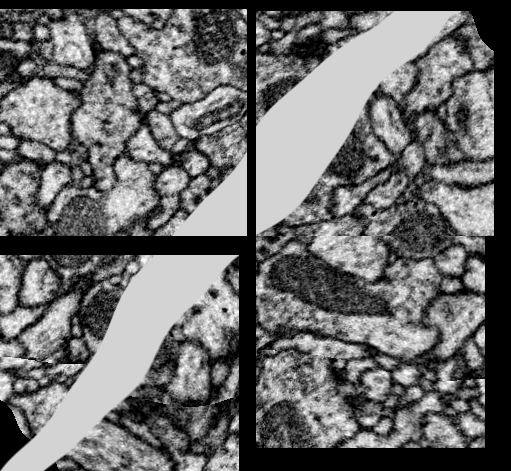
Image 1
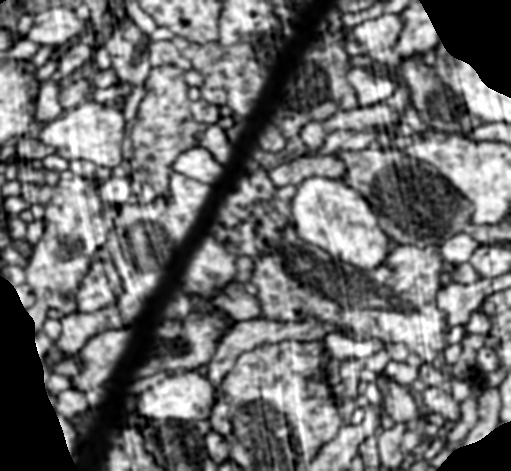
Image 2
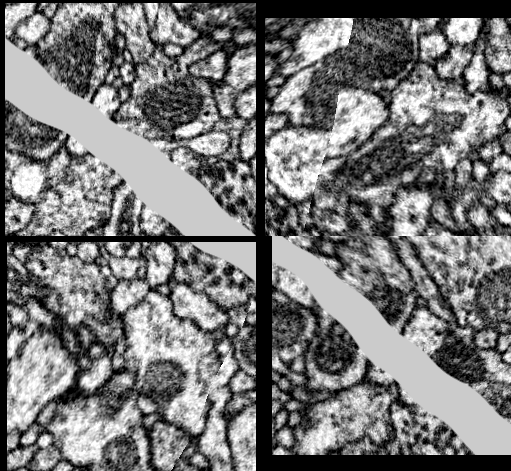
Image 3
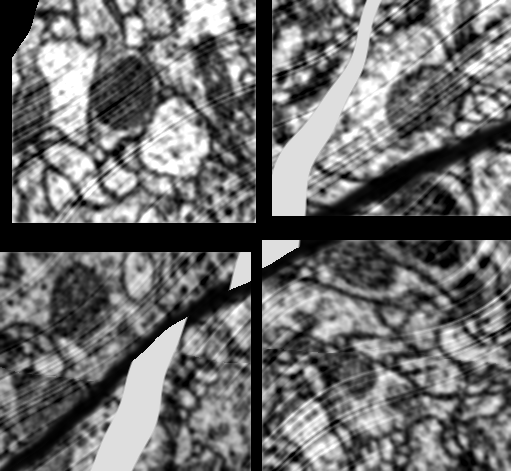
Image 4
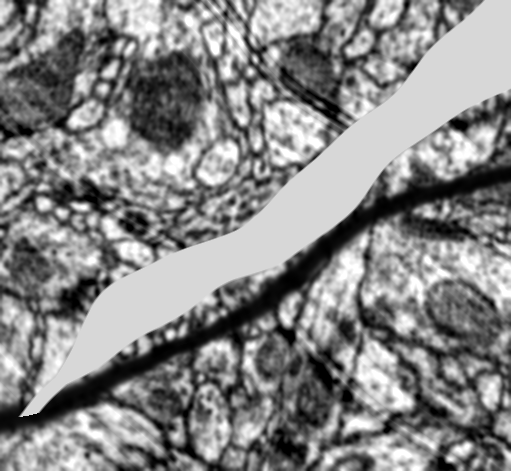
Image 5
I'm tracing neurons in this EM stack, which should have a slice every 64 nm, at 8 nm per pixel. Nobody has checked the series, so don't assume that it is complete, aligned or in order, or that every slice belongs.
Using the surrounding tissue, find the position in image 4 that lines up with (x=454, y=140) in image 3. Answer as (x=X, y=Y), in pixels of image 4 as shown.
(x=227, y=51)

